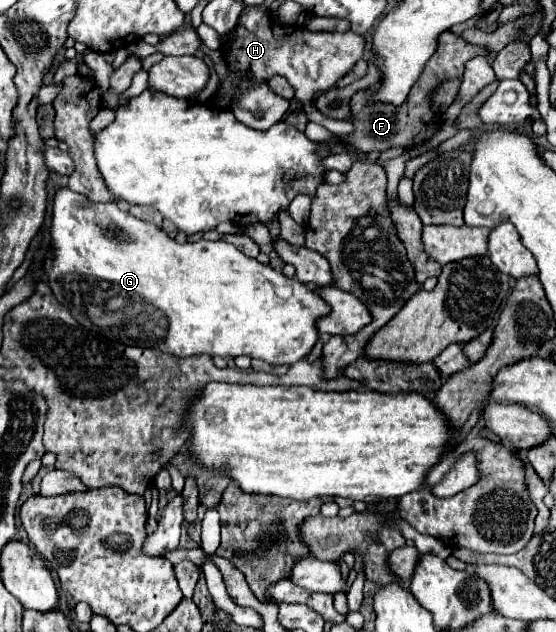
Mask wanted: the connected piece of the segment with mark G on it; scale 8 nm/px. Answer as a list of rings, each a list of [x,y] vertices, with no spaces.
[[[68,187],[60,189],[56,193],[56,197],[54,197],[54,215],[52,215],[50,233],[52,233],[54,259],[48,257],[48,261],[42,263],[42,273],[46,275],[56,299],[62,305],[68,305],[68,309],[72,309],[72,315],[86,329],[92,329],[94,333],[98,329],[108,339],[120,341],[124,345],[140,345],[140,347],[160,349],[164,353],[172,353],[172,355],[178,355],[178,357],[188,357],[188,355],[196,355],[196,353],[208,353],[208,355],[220,355],[220,357],[248,355],[248,357],[262,359],[262,361],[272,363],[272,365],[292,365],[292,363],[300,361],[302,357],[306,357],[312,351],[312,347],[320,339],[316,323],[330,313],[328,303],[314,291],[314,287],[304,285],[294,277],[286,277],[282,273],[276,273],[270,265],[262,265],[256,259],[244,257],[244,253],[240,253],[234,245],[230,245],[226,241],[200,239],[200,241],[194,241],[194,243],[190,243],[190,241],[188,243],[178,243],[162,227],[132,217],[128,211],[120,209],[118,203],[92,203],[84,195],[72,193]]]

